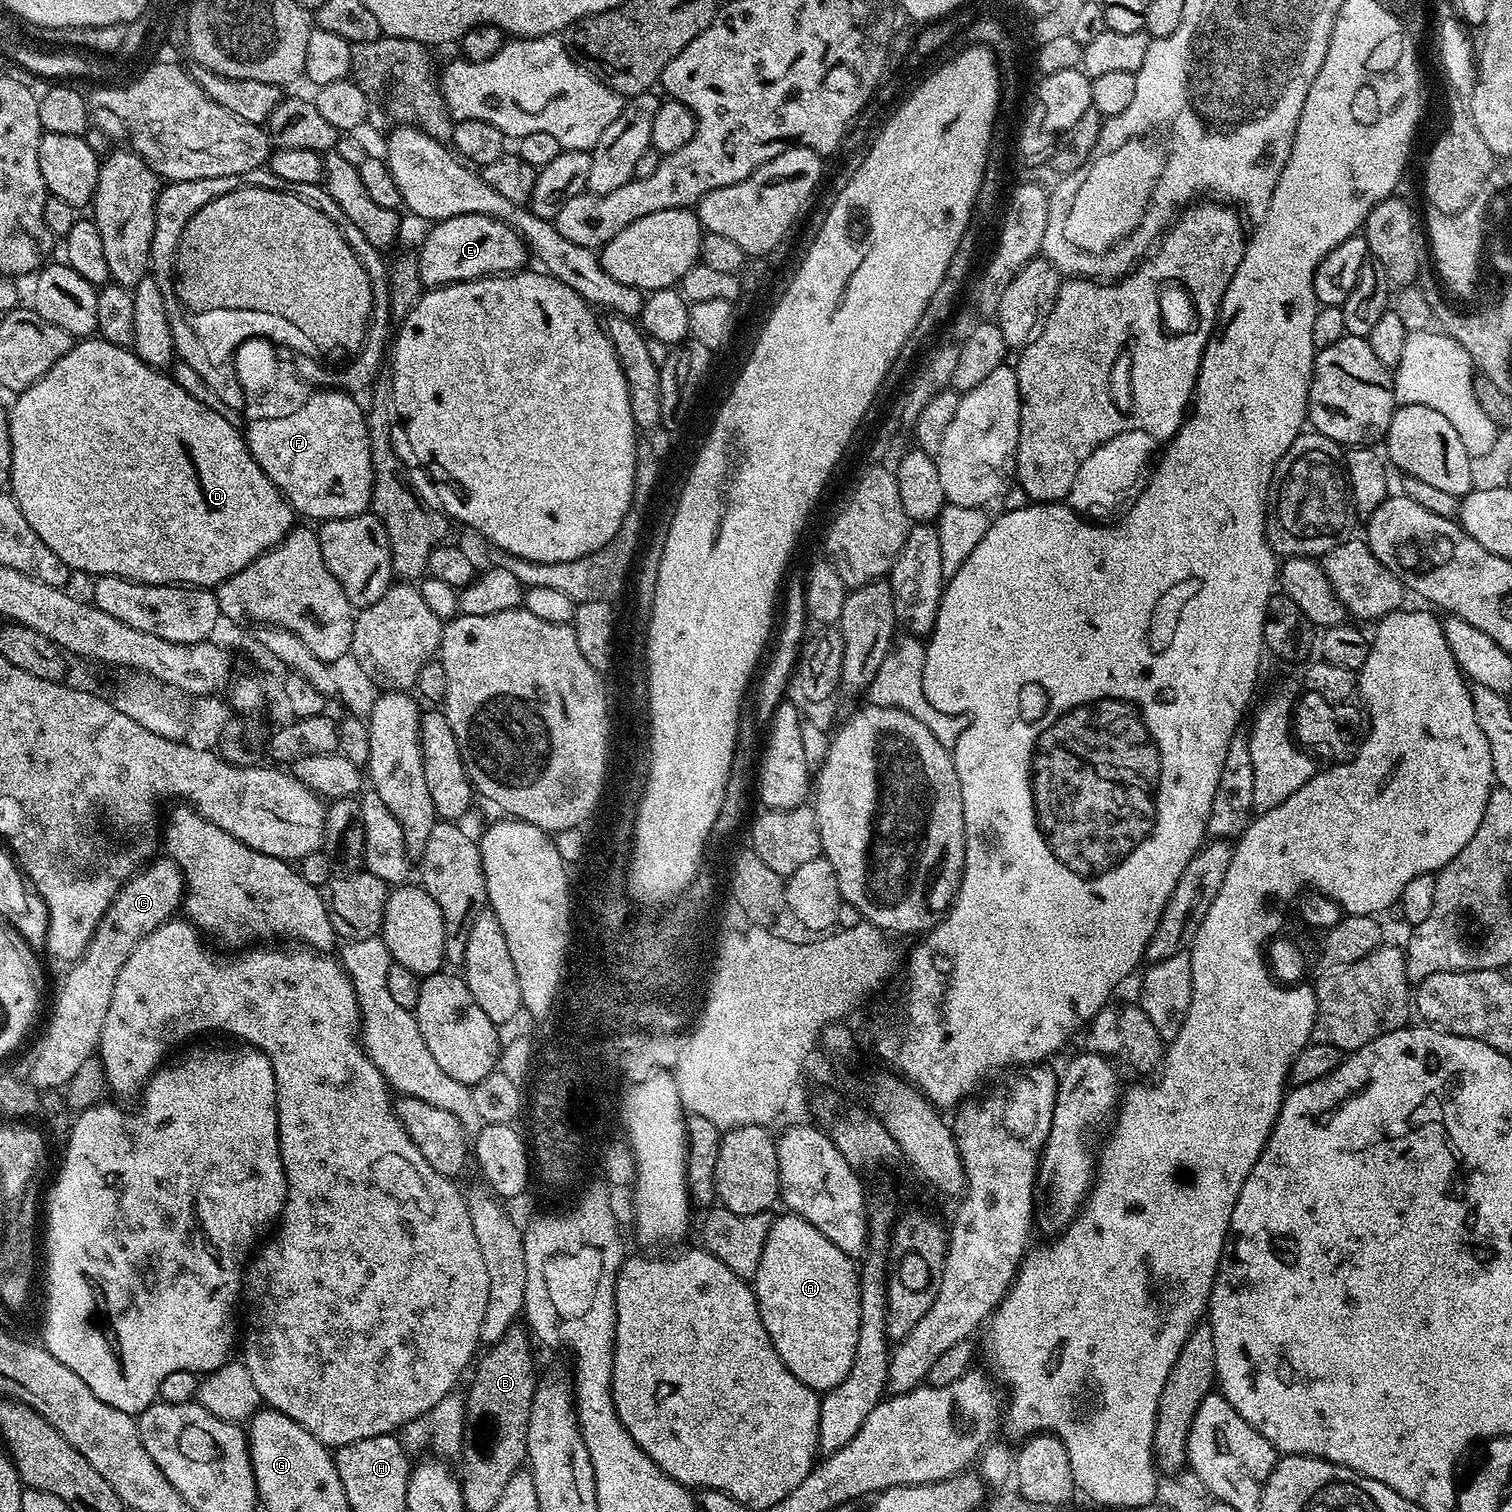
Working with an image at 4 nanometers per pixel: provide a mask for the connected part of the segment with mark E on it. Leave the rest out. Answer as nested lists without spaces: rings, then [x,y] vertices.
[[[466,214],[455,216],[449,220],[442,220],[431,225],[428,237],[420,248],[418,255],[418,275],[421,285],[439,286],[441,284],[455,284],[458,280],[478,280],[486,276],[497,274],[511,274],[523,269],[530,260],[530,249],[524,237],[514,231],[509,224],[495,220],[493,216],[482,214]]]

